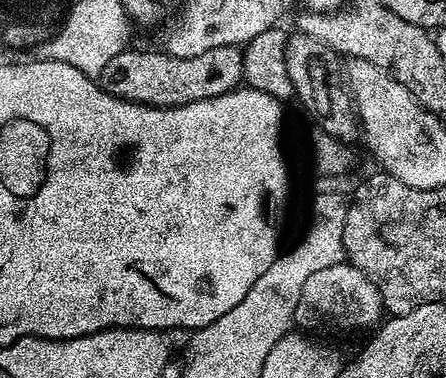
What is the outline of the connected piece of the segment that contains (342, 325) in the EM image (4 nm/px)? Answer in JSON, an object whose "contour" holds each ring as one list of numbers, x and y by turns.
{"contour":[[342,262,327,266,327,270,319,270,311,274,311,278,307,278,295,308,293,323,306,333,321,334,317,332,357,332,360,328,372,329,380,325,382,320,379,290,375,290,363,270,348,262]]}

